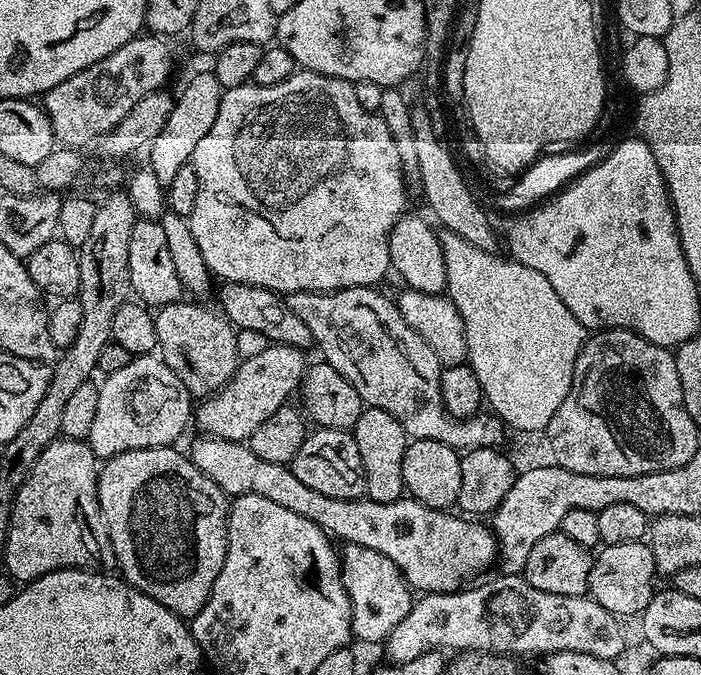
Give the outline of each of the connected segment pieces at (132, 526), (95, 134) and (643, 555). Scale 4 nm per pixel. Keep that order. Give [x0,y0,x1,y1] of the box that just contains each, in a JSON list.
[[98,447,230,618],[42,34,172,150],[587,543,658,618]]

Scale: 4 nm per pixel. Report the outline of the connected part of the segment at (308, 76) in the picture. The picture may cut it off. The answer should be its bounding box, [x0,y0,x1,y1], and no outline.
[186,70,410,294]

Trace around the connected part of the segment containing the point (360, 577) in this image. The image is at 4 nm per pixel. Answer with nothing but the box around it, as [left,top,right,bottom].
[338,544,414,645]

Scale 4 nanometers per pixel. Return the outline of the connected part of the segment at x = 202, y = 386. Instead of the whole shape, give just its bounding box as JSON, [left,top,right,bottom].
[155,303,241,398]

